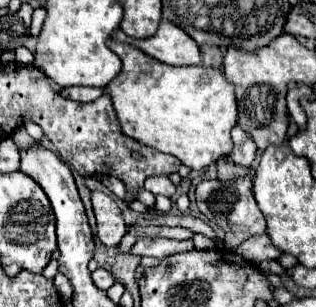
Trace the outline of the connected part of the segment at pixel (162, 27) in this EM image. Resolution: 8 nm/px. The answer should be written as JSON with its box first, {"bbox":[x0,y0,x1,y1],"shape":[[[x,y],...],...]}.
{"bbox":[112,18,201,66],"shape":[[[165,18],[161,20],[157,32],[145,40],[133,40],[131,36],[125,36],[123,30],[117,30],[115,34],[112,34],[112,38],[127,42],[127,44],[139,48],[141,52],[149,54],[151,58],[165,62],[165,64],[191,66],[191,64],[201,62],[199,46],[181,28],[173,26]]]}

